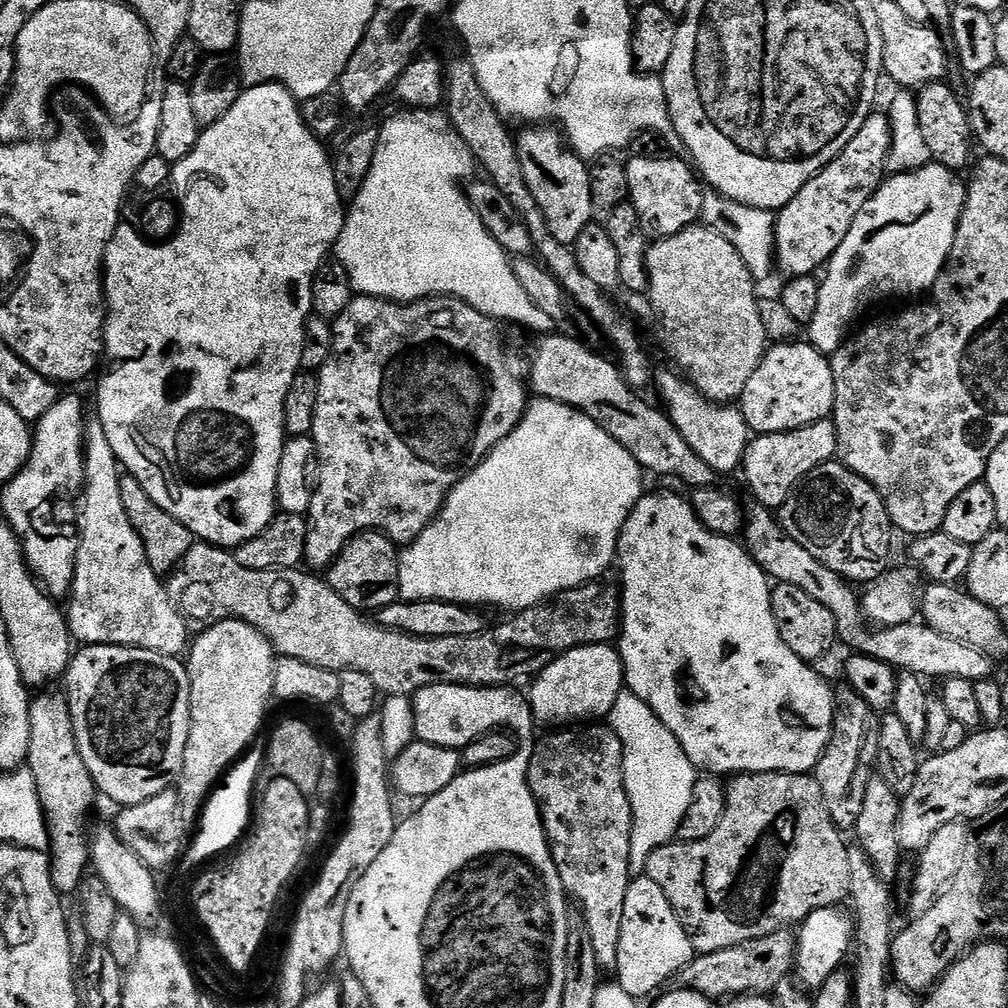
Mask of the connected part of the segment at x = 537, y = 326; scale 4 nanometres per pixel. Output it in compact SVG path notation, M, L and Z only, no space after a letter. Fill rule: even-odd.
M402 111L404 112L390 117L385 124L382 124L378 150L374 154L374 166L370 166L370 174L366 178L362 190L356 195L355 200L351 201L346 212L344 229L334 245L335 255L340 263L346 266L346 270L350 274L353 289L366 296L379 296L382 300L397 302L427 300L429 296L456 296L460 300L465 300L467 304L474 306L474 310L486 314L492 320L501 321L505 325L521 324L522 327L529 328L532 332L540 332L539 334L551 333L554 328L554 321L550 318L550 314L538 310L538 306L534 306L534 302L530 302L526 290L522 290L522 282L518 282L518 278L514 274L512 260L508 253L502 250L502 246L498 246L498 242L494 242L494 238L490 238L486 226L482 226L482 218L478 218L474 206L470 206L467 191L462 187L462 184L460 188L460 180L465 179L464 181L467 181L473 175L473 173L471 174L472 168L474 169L472 151L468 149L466 142L462 142L460 135L452 131L447 115L441 114L439 111Z

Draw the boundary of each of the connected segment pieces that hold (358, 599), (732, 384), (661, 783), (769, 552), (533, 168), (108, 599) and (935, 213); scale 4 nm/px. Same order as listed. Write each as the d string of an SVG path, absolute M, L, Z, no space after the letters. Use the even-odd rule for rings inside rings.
M360 532L350 538L336 561L326 569L326 579L342 602L365 614L378 613L401 599L400 554L401 549L389 536L381 532Z
M697 222L691 224L686 230L682 230L673 236L666 236L657 239L655 242L649 243L648 246L648 291L646 299L652 303L652 308L656 311L656 316L660 319L660 332L664 335L664 348L668 351L668 356L677 364L675 367L705 396L707 400L715 400L717 404L724 406L729 402L739 401L740 395L746 390L746 382L750 382L750 374L754 374L754 370L758 370L758 366L762 362L764 353L770 347L770 341L766 330L762 330L762 318L758 318L758 306L760 300L756 296L757 281L752 279L750 270L746 266L746 262L742 262L742 254L738 254L738 250L734 250L734 246L730 246L730 242L726 242L726 238L722 238L722 234L718 234L714 230L704 227L703 224Z
M623 691L612 707L610 726L618 734L618 738L624 747L624 781L626 782L626 794L630 798L632 807L632 837L630 838L630 870L633 874L640 874L648 867L648 859L654 850L661 848L663 844L669 843L679 833L682 818L686 818L686 810L690 808L692 791L696 789L698 769L686 758L678 738L666 730L666 726L638 698L630 691Z
M752 502L749 505L746 508L746 527L742 532L742 540L754 562L758 562L758 566L773 581L798 586L798 590L806 590L810 598L822 602L822 606L826 606L826 610L834 614L836 634L841 645L849 644L853 653L878 658L901 673L912 672L921 678L940 676L941 681L966 678L975 682L989 679L993 675L994 661L991 656L982 654L982 650L966 642L946 638L946 634L938 634L938 630L929 628L923 622L899 624L889 628L877 627L873 630L864 619L861 597L855 596L848 589L851 588L849 581L818 562L814 554L806 550L806 546L798 546L794 538L784 535L779 519L763 504Z
M528 126L524 133L516 136L518 158L522 162L522 174L526 174L526 186L530 186L530 194L534 194L534 202L542 210L542 218L546 218L546 226L550 226L550 234L558 238L558 242L575 245L578 234L593 223L592 199L590 198L589 165L568 147L563 135L552 126Z
M99 418L89 419L84 430L84 490L82 511L78 516L80 545L76 551L76 569L70 599L66 604L68 630L84 646L121 644L124 648L145 648L163 656L179 657L189 647L190 624L168 597L165 581L154 571L146 558L146 546L142 546L138 530L134 530L134 526L130 526L130 518L126 518L120 493L121 475L121 465L110 446L110 438L106 438L106 430L102 430L102 422Z
M929 162L915 172L892 174L885 179L872 199L866 202L866 206L862 206L858 218L854 218L854 226L850 226L850 234L842 238L842 246L838 246L826 265L818 290L820 309L806 326L807 343L825 354L834 353L846 339L848 323L867 304L872 304L883 296L916 296L919 292L924 294L934 286L934 282L940 277L940 271L948 263L948 255L952 253L958 222L964 209L966 188L962 180L960 184L958 176L955 171L939 163Z

